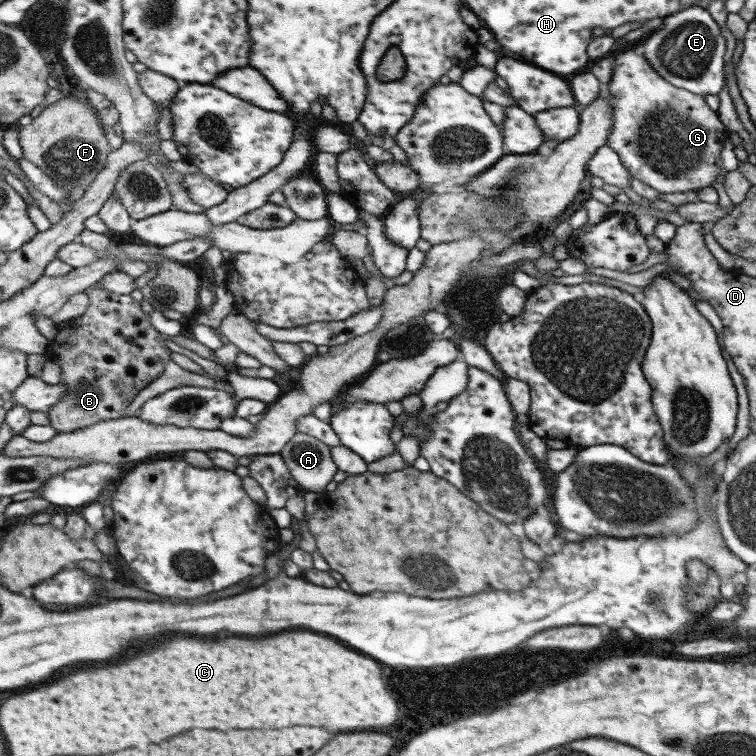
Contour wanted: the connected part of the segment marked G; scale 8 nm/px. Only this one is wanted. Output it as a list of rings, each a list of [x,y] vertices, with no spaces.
[[[633,45],[627,46],[613,60],[613,71],[608,81],[612,123],[605,144],[612,148],[631,177],[648,184],[658,193],[691,192],[711,186],[721,172],[719,152],[727,137],[727,129],[712,111],[703,96],[677,88],[661,78],[643,56],[637,56]]]

